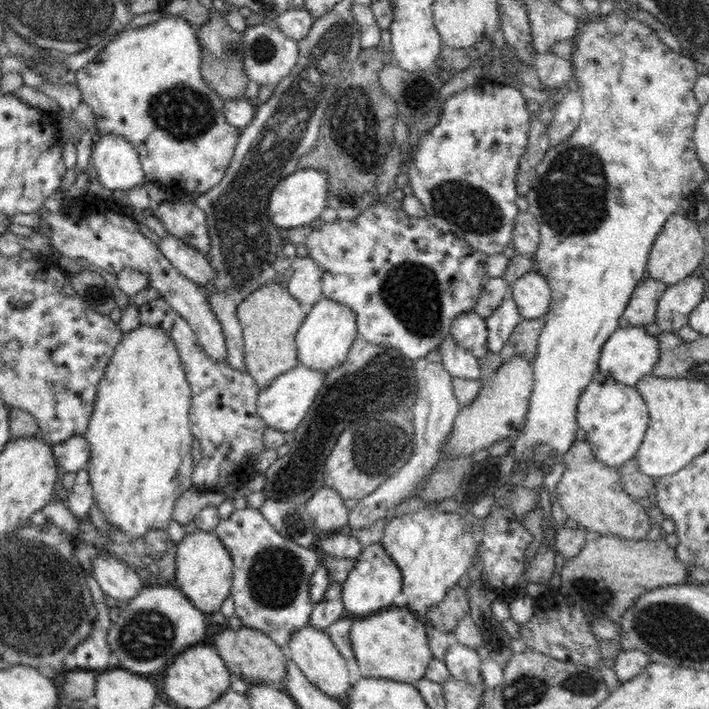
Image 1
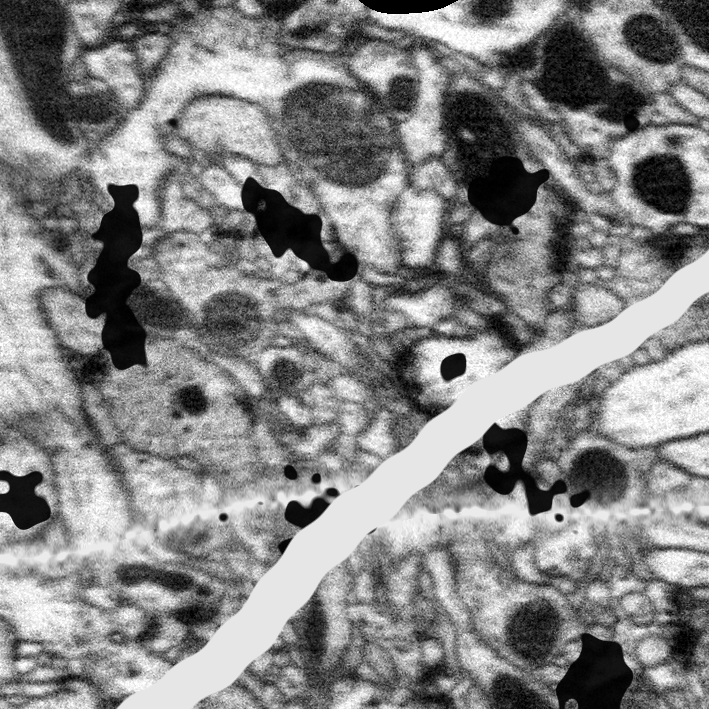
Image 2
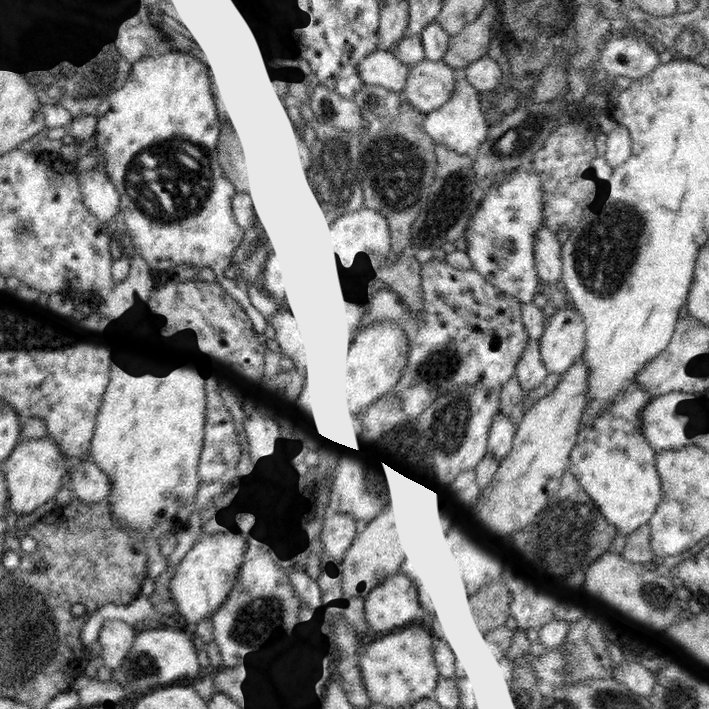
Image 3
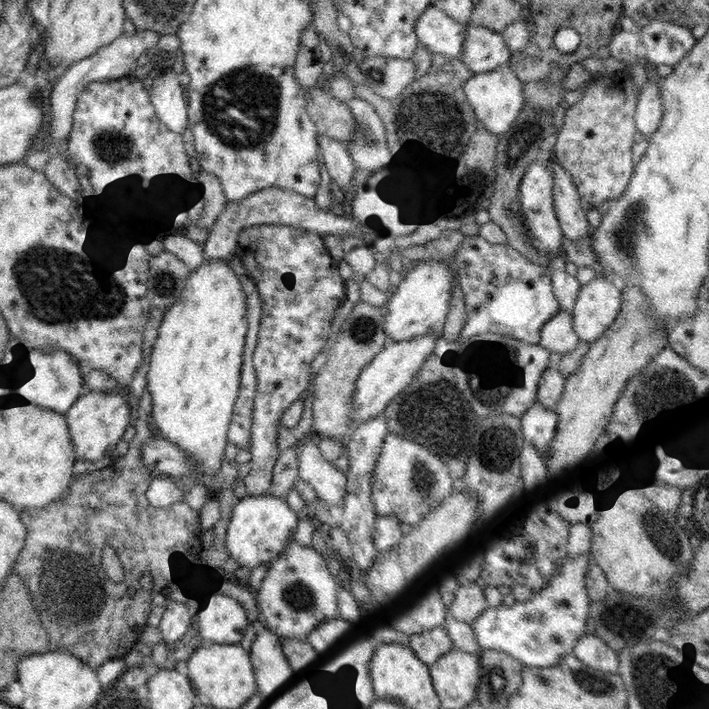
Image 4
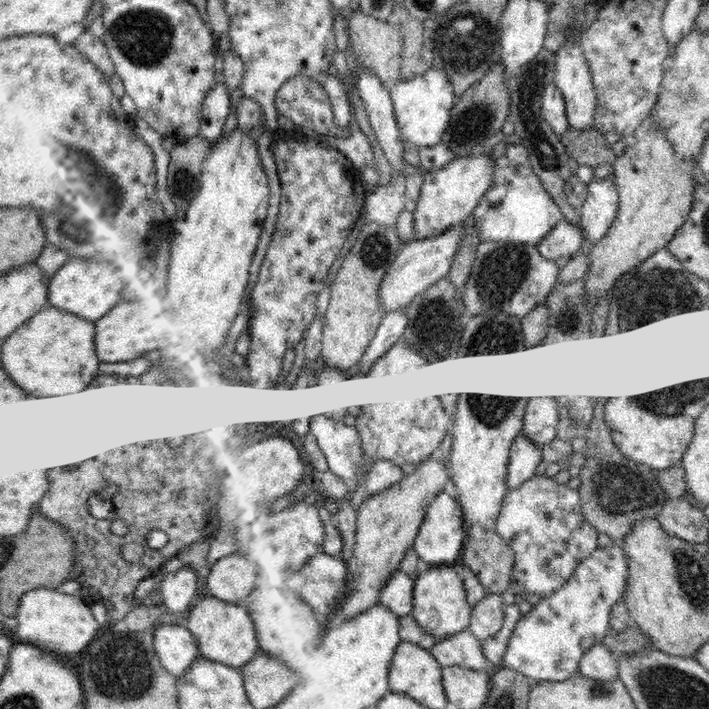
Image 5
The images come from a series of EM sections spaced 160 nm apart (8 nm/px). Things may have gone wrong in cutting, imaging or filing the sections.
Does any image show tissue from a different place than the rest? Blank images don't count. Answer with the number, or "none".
2

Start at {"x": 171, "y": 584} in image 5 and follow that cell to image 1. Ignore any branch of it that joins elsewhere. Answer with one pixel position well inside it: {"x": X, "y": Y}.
{"x": 119, "y": 581}

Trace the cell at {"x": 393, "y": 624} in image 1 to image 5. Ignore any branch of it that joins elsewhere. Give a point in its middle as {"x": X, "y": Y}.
{"x": 440, "y": 605}

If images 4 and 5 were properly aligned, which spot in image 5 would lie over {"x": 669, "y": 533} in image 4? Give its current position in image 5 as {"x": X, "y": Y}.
{"x": 685, "y": 553}

